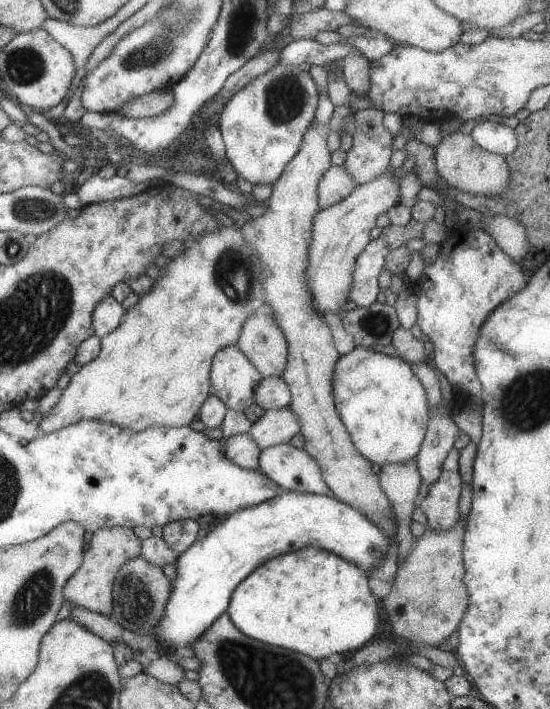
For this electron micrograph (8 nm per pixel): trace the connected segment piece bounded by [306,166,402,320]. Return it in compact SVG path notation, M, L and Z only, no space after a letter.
M390 166L384 174L380 174L380 178L358 185L348 198L342 199L328 208L320 209L314 216L312 239L310 248L308 248L306 282L308 282L308 288L310 288L310 296L314 298L314 310L318 310L318 314L326 316L327 319L337 319L338 314L342 311L342 306L348 302L348 294L350 294L350 288L352 288L352 282L354 282L356 258L358 258L358 254L362 254L364 247L370 244L370 232L377 225L378 216L384 214L386 210L389 211L392 206L400 201L402 179L398 178L395 171L400 172L401 169L394 170Z

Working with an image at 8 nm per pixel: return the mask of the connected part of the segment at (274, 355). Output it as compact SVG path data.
M258 311L242 324L237 345L263 377L281 377L284 374L287 340L268 311Z

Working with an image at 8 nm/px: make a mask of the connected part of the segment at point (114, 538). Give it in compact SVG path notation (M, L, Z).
M113 526L99 528L89 533L87 545L88 550L83 554L82 564L63 586L64 599L70 600L75 607L111 616L113 610L112 590L116 574L126 562L141 556L142 541L134 533L134 530L123 526Z

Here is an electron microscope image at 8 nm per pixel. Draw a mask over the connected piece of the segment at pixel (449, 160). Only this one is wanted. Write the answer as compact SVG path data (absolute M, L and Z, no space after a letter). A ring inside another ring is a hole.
M456 131L442 138L435 146L435 163L447 184L464 193L479 193L486 197L500 196L510 188L509 166L505 157L480 148L471 134Z

